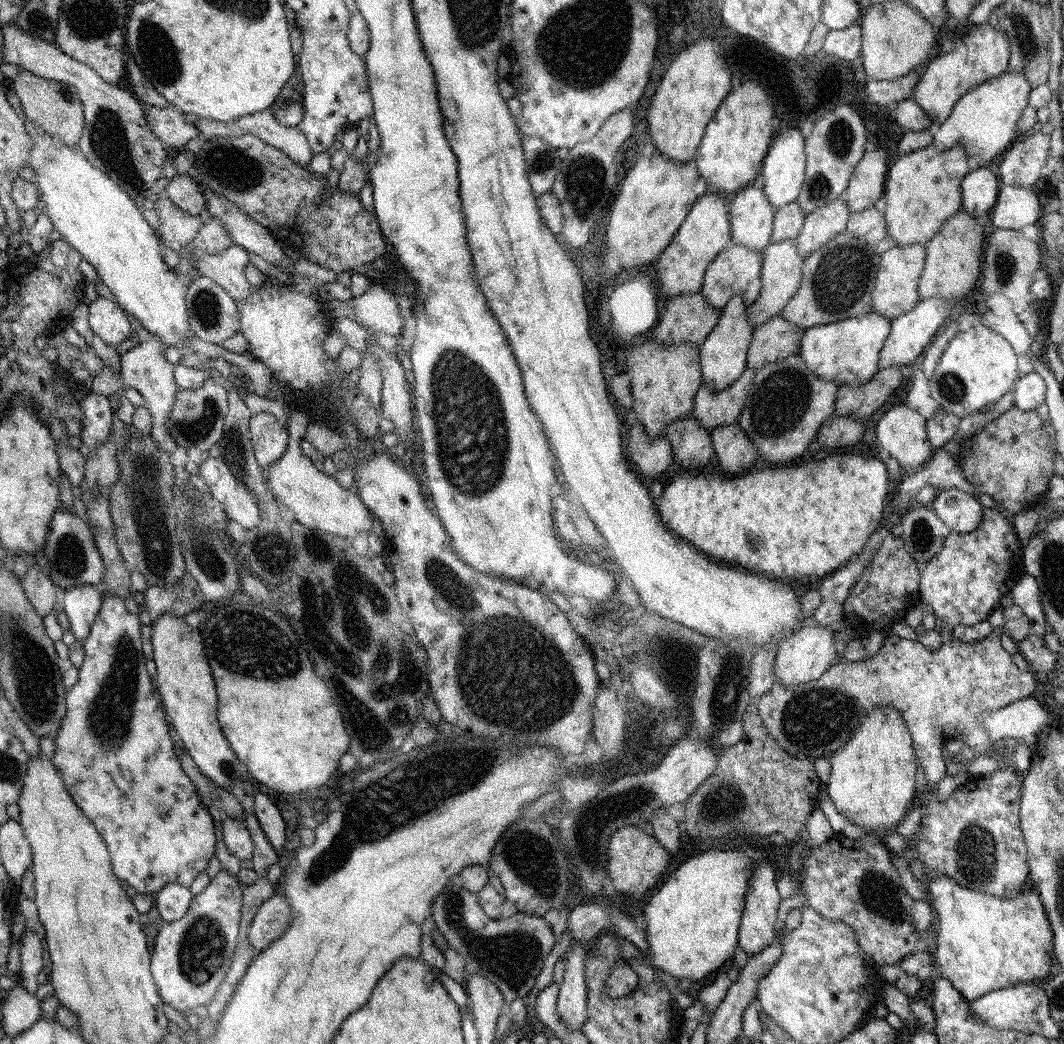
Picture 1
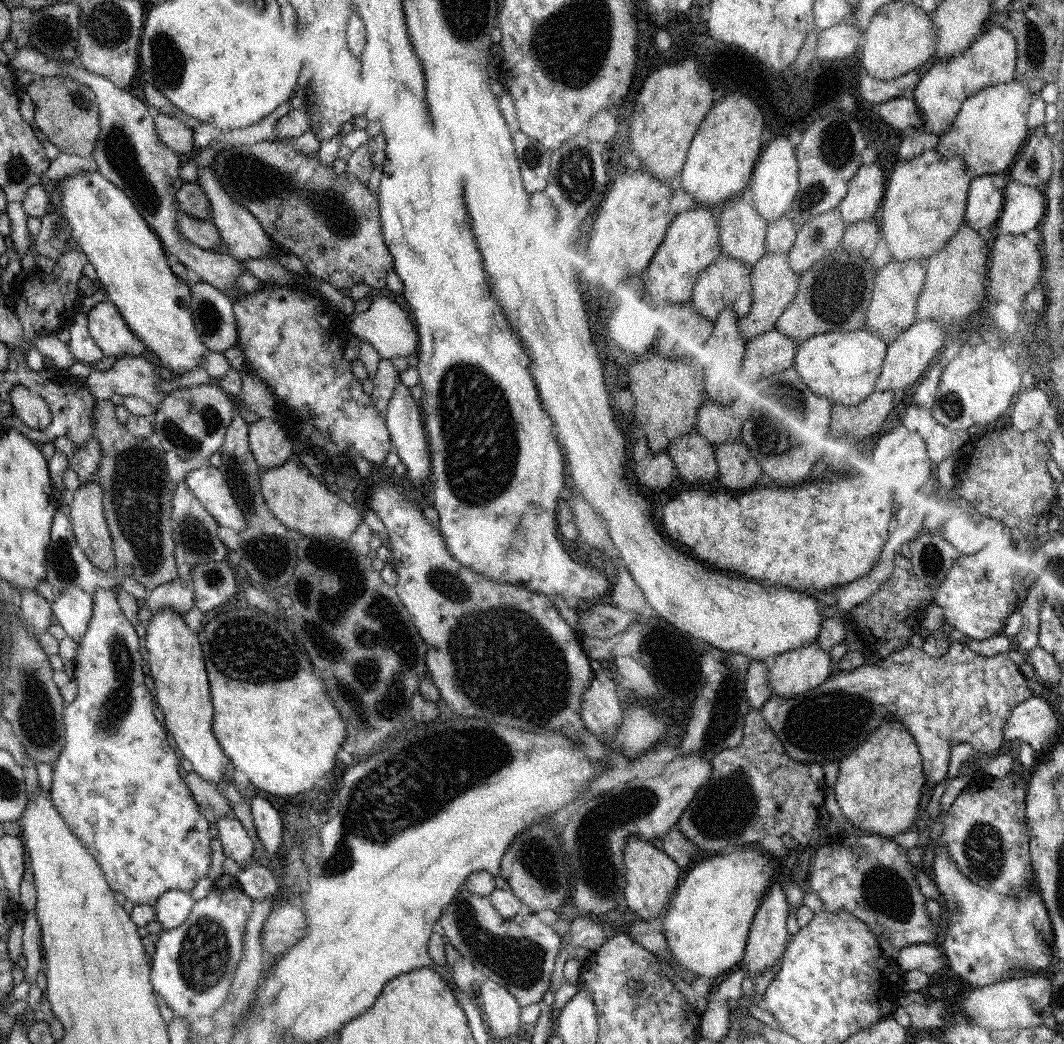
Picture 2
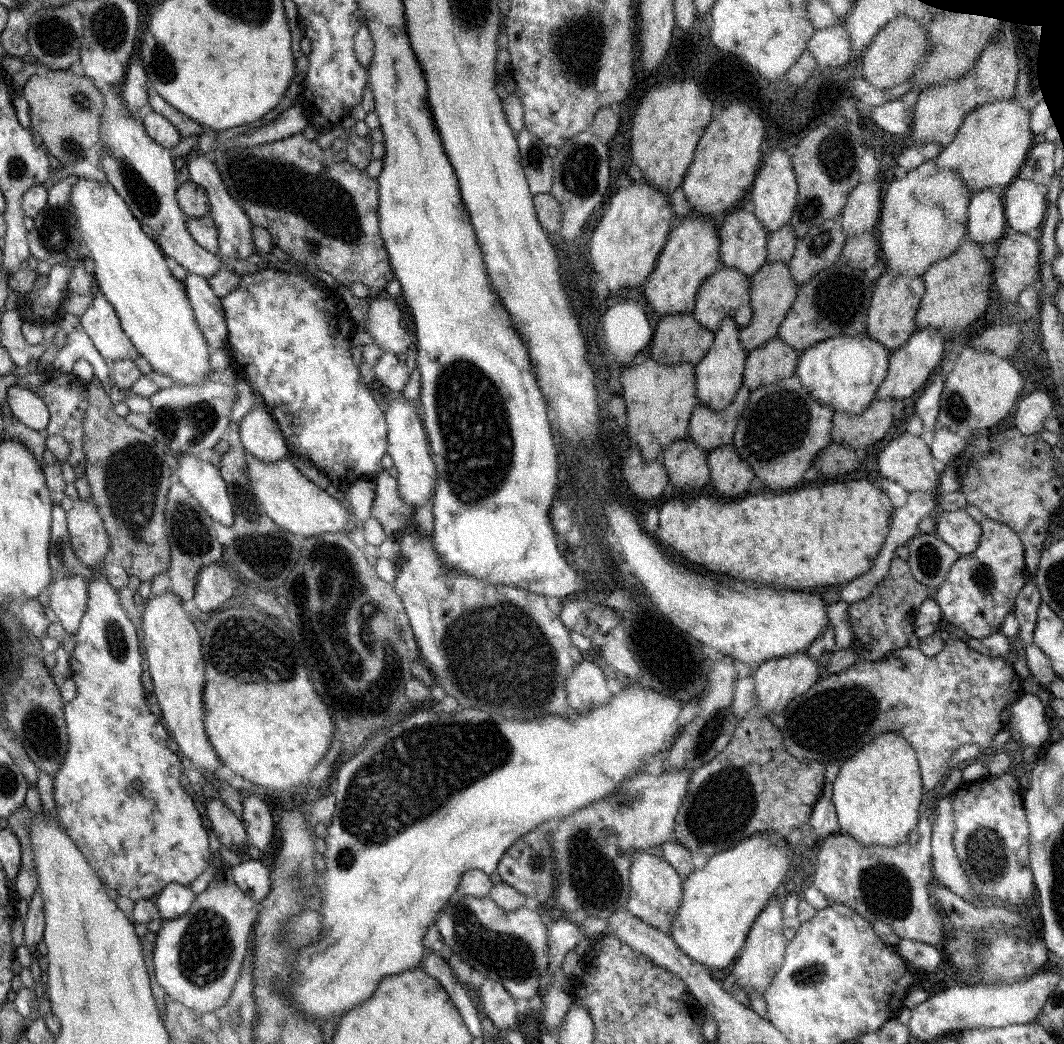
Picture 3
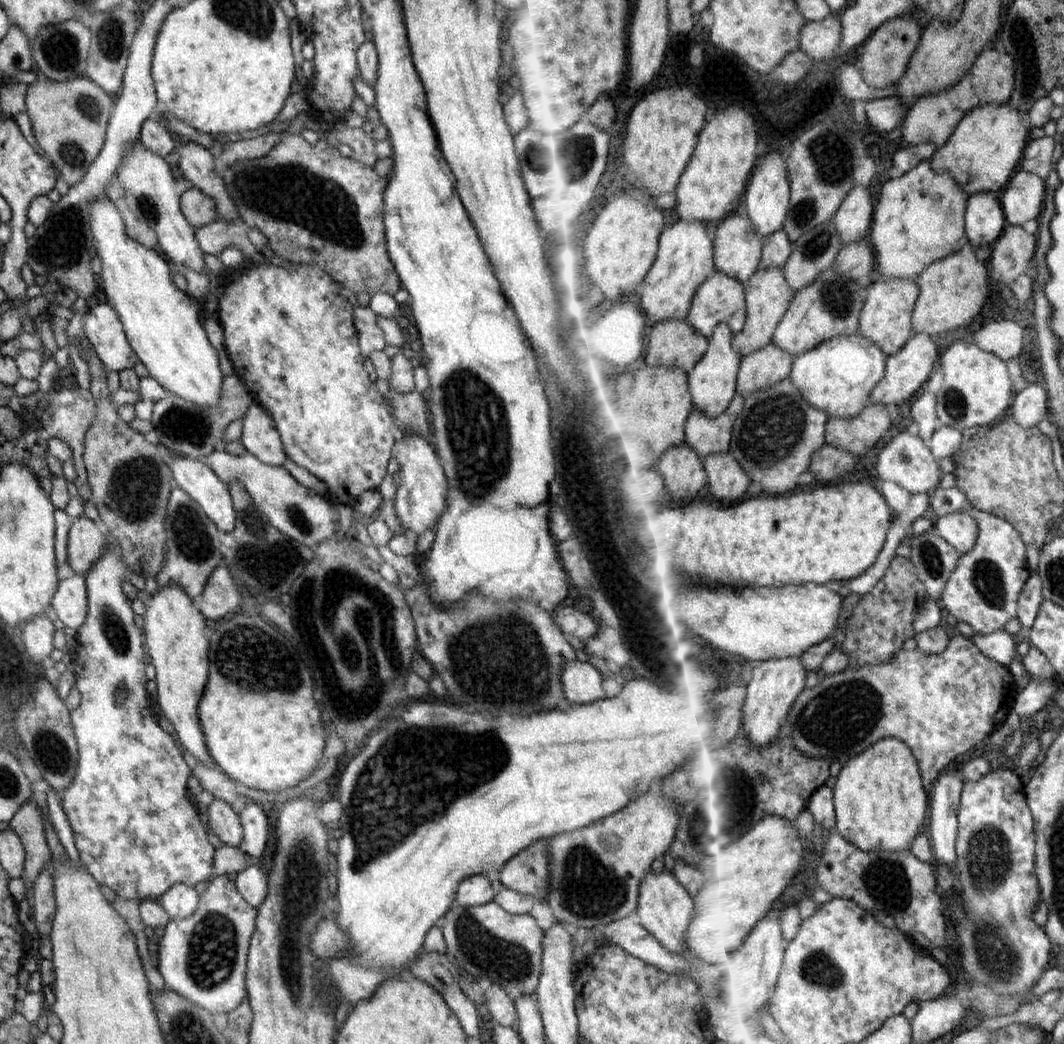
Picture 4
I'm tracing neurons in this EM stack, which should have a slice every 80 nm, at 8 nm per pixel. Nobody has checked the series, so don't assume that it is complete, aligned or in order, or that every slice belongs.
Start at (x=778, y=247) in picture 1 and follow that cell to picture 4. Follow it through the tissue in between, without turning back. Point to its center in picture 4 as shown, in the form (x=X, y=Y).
(x=769, y=295)

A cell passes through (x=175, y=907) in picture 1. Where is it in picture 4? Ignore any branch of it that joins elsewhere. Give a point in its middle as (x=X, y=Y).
(x=181, y=900)

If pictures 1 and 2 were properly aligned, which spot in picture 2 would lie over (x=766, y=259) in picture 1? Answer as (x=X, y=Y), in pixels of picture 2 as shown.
(x=763, y=261)

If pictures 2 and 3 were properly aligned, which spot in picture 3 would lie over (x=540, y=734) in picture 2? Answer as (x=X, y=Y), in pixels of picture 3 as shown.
(x=536, y=731)

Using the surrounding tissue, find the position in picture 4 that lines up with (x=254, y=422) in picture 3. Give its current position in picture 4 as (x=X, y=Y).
(x=255, y=427)

